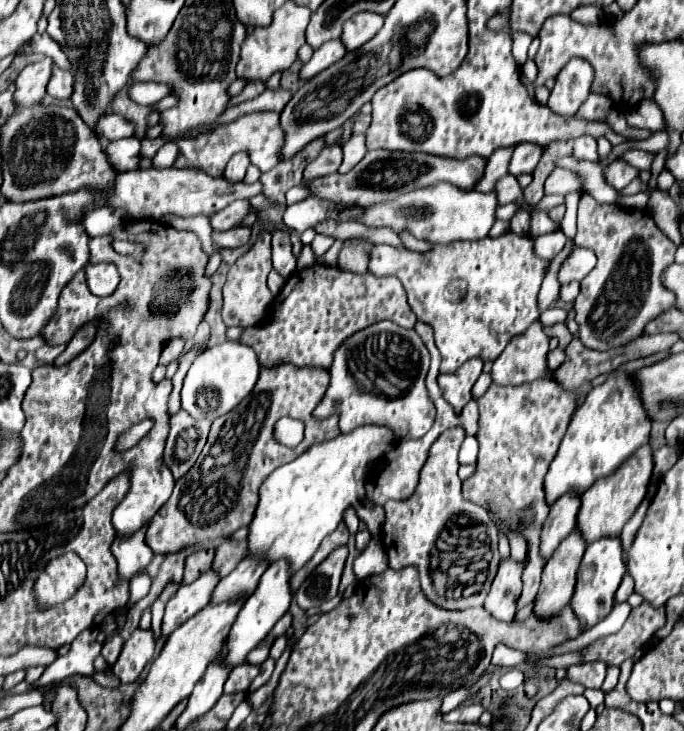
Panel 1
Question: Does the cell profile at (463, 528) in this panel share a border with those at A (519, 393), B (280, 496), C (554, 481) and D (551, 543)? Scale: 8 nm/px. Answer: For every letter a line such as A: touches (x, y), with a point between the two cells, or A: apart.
A: touches (470, 499)
B: touches (386, 551)
C: apart
D: apart

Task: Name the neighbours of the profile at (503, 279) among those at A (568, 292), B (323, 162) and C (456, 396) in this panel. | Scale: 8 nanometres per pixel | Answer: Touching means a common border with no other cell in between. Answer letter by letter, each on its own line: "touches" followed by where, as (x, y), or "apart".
A: apart
B: apart
C: touches (463, 364)

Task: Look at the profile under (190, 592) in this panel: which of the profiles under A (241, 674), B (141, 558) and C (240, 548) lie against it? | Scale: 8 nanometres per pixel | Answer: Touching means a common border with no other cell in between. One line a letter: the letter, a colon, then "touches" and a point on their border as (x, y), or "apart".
A: apart
B: apart
C: touches (215, 572)

